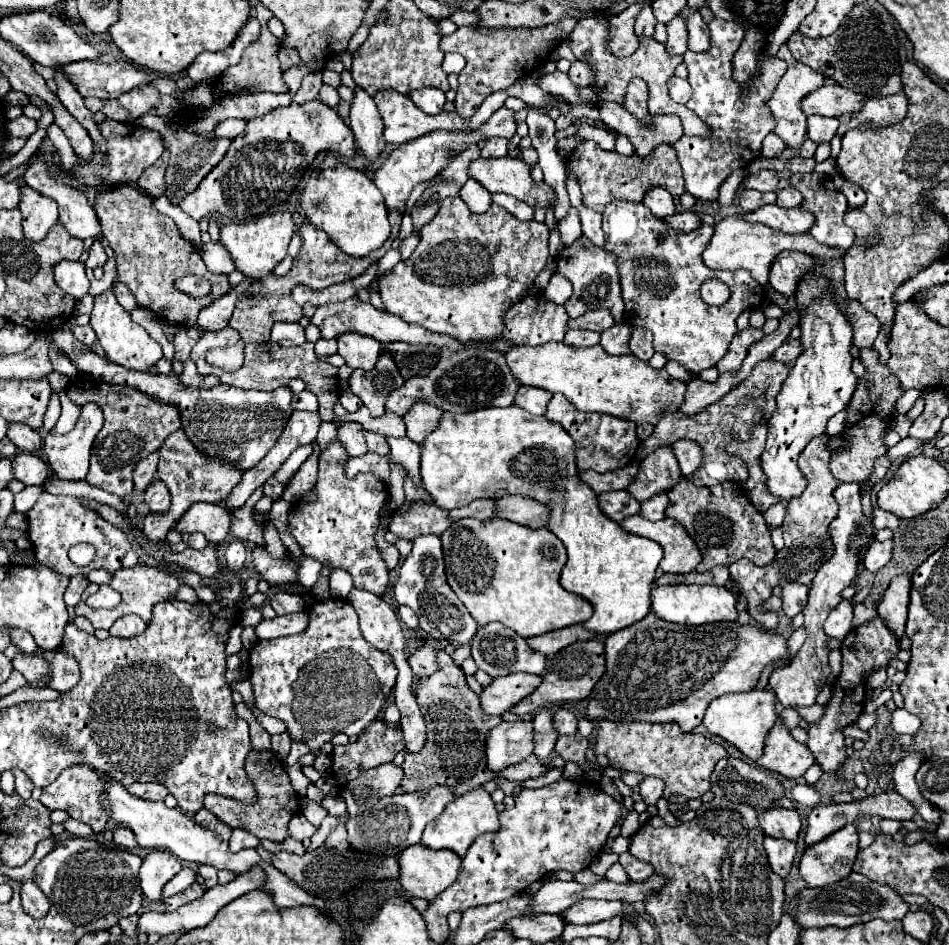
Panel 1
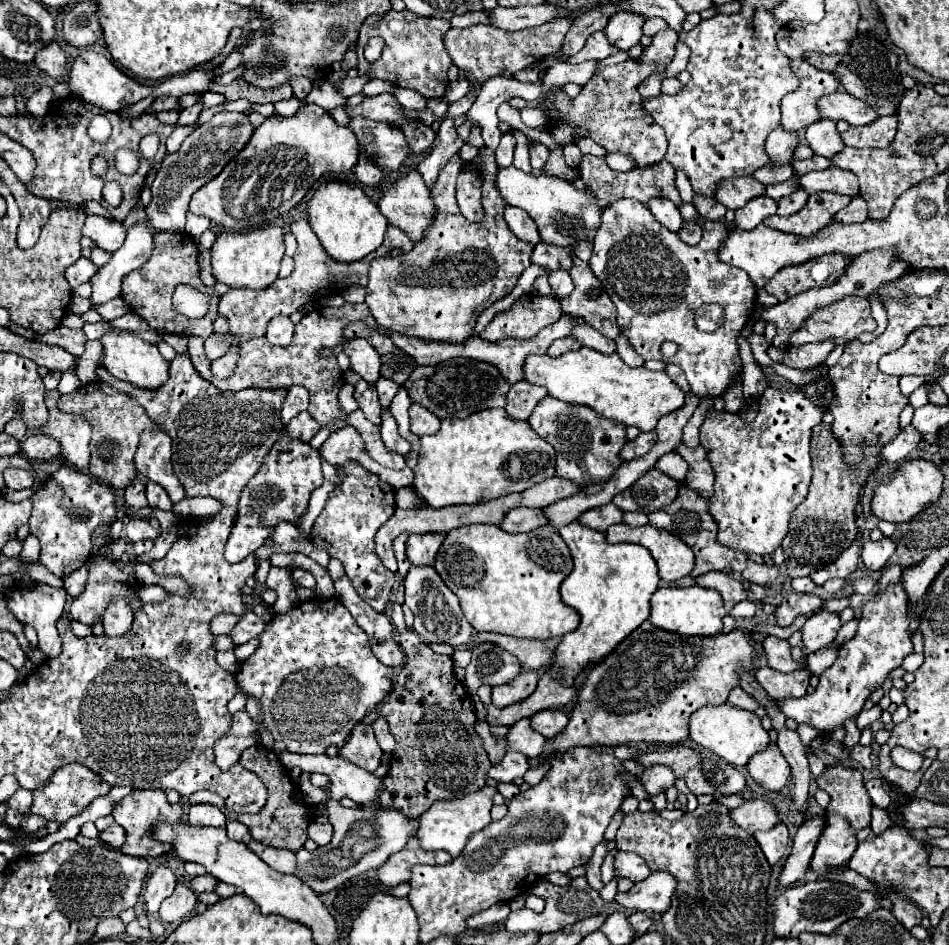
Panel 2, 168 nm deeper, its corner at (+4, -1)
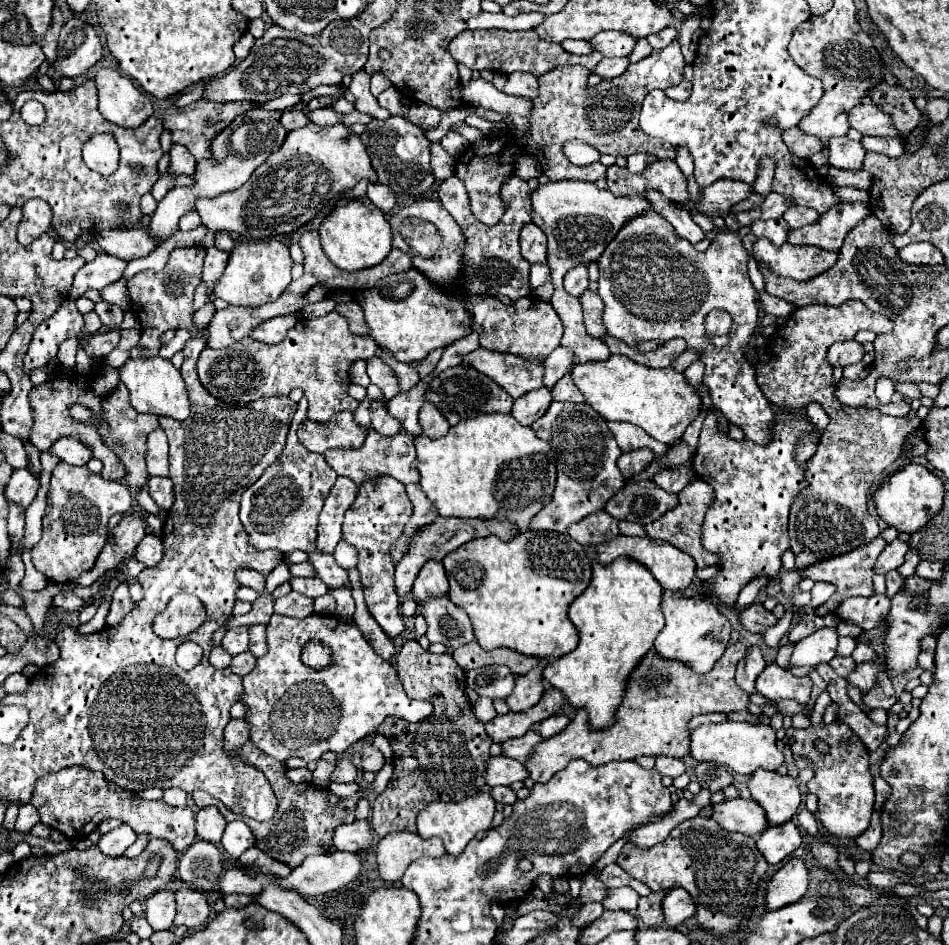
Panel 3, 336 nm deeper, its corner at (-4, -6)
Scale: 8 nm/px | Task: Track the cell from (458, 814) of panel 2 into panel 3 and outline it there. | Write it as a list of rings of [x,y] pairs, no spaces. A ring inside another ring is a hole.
[[[476,794],[470,798],[464,798],[462,802],[430,802],[426,808],[422,808],[416,816],[418,834],[422,838],[440,838],[444,842],[444,848],[448,854],[462,854],[466,844],[474,838],[476,832],[488,830],[492,824],[496,812],[496,802],[490,794]]]

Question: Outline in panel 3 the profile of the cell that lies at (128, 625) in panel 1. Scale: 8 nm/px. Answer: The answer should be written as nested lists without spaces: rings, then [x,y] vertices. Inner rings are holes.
[[[122,582],[116,592],[114,592],[114,600],[112,600],[112,606],[110,606],[110,612],[106,616],[106,624],[108,626],[116,626],[116,622],[120,622],[128,610],[132,610],[132,600],[130,600],[130,594],[128,594],[128,584]]]

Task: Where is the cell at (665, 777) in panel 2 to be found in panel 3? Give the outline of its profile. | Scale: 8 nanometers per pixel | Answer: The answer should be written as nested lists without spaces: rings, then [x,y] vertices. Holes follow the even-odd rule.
[[[656,756],[656,770],[664,776],[676,778],[676,776],[684,774],[684,762],[680,758],[672,758],[672,756]]]

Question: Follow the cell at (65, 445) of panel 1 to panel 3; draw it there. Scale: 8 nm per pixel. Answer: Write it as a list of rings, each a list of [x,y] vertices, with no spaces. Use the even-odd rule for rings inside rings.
[[[92,356],[90,360],[92,360],[92,366],[90,366],[90,370],[88,370],[88,374],[80,374],[76,368],[74,368],[74,370],[68,370],[68,368],[64,368],[64,366],[58,366],[56,370],[60,370],[60,374],[56,372],[56,374],[52,376],[52,380],[48,380],[48,382],[44,382],[44,384],[40,384],[40,386],[34,386],[34,388],[30,390],[30,406],[32,406],[32,412],[34,412],[34,424],[32,424],[32,430],[30,430],[30,442],[32,442],[40,452],[44,452],[44,450],[48,450],[60,436],[76,438],[76,440],[80,440],[82,444],[94,448],[94,458],[98,458],[98,460],[104,462],[104,472],[102,472],[102,476],[104,476],[106,480],[122,480],[122,478],[126,476],[126,468],[122,466],[120,458],[104,444],[104,440],[102,440],[100,432],[96,430],[96,426],[86,424],[86,422],[80,422],[80,420],[74,420],[74,418],[70,416],[70,406],[72,406],[72,404],[84,404],[86,408],[92,410],[92,414],[94,414],[96,420],[102,418],[102,416],[100,416],[100,414],[102,414],[100,398],[94,394],[94,390],[92,390],[92,386],[90,386],[90,382],[92,382],[92,378],[94,378],[94,372],[100,370],[100,358],[98,358],[98,356]]]

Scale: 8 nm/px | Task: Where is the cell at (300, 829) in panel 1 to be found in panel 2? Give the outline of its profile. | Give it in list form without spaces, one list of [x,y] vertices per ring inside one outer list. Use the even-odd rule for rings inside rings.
[[[310,823],[308,827],[306,827],[306,835],[312,839],[312,841],[316,841],[318,845],[326,845],[328,841],[330,841],[330,837],[332,837],[332,825],[330,823]]]

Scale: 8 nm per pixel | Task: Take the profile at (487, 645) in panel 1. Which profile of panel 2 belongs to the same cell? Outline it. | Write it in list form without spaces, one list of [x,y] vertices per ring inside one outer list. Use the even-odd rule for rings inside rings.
[[[496,643],[472,647],[472,661],[466,667],[466,689],[476,693],[480,685],[504,685],[522,673],[520,661]]]

